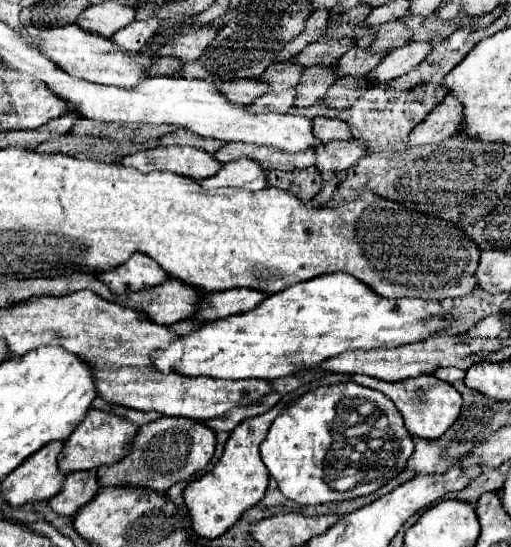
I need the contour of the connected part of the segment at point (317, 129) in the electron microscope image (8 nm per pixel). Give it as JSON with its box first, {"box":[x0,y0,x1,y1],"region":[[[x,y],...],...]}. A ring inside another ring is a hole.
{"box":[313,118,353,142],"region":[[[315,118],[313,120],[313,134],[321,142],[329,142],[329,140],[353,140],[351,128],[345,122],[333,120],[333,118]]]}

